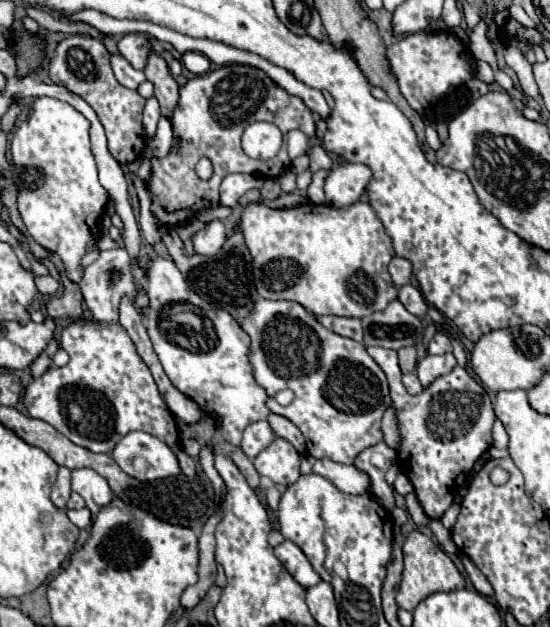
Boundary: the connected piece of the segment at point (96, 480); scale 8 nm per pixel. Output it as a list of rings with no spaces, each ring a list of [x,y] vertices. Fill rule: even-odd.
[[[79,468],[71,472],[71,490],[85,500],[93,516],[99,514],[99,510],[109,506],[113,500],[107,480],[97,472],[93,472],[91,468]]]

